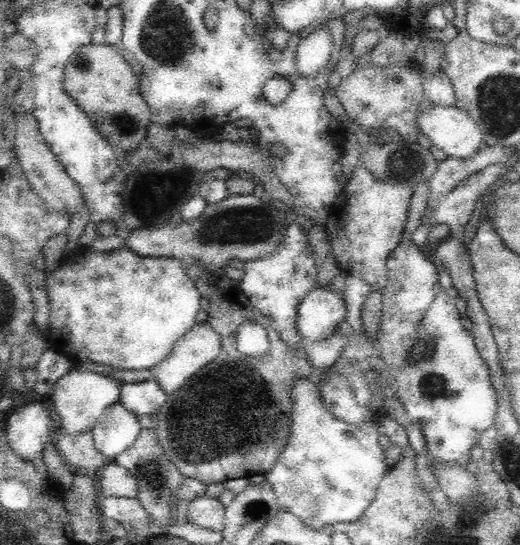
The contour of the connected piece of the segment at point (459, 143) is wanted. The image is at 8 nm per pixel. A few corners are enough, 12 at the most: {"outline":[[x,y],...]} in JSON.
{"outline":[[431,105],[418,131],[448,156],[466,159],[482,146],[467,111]]}

